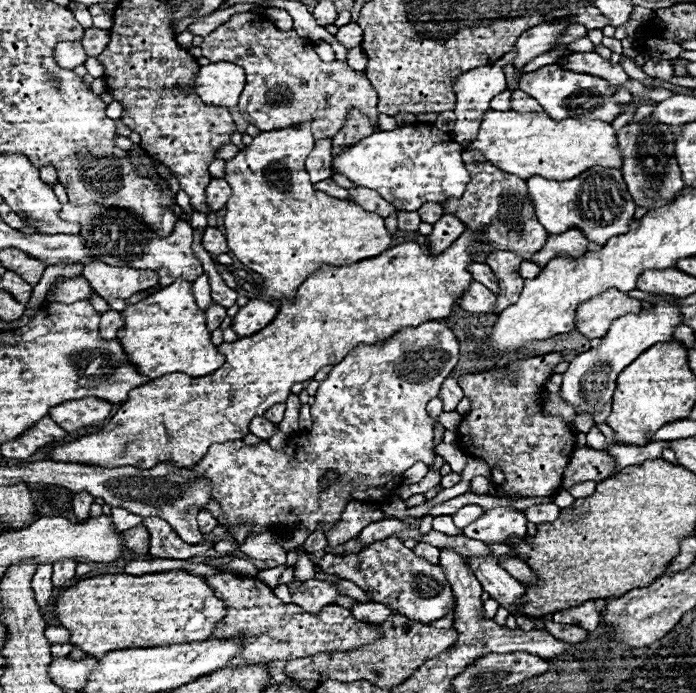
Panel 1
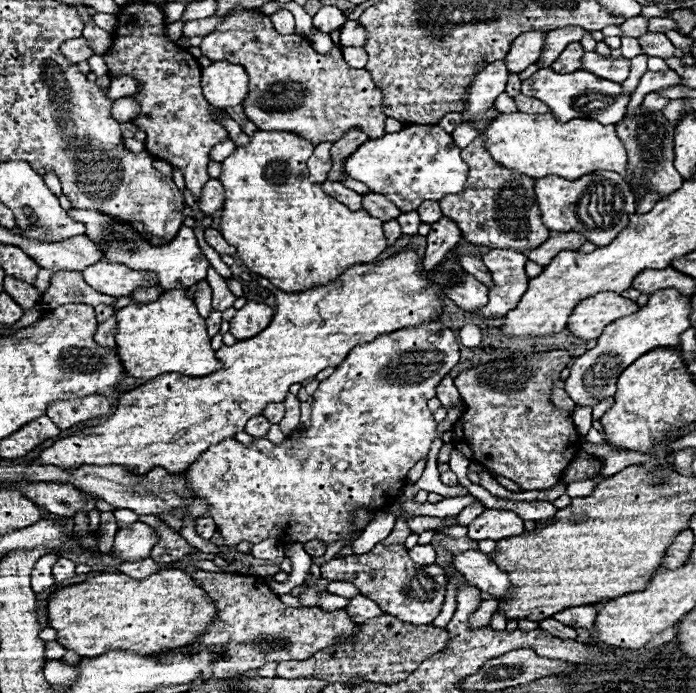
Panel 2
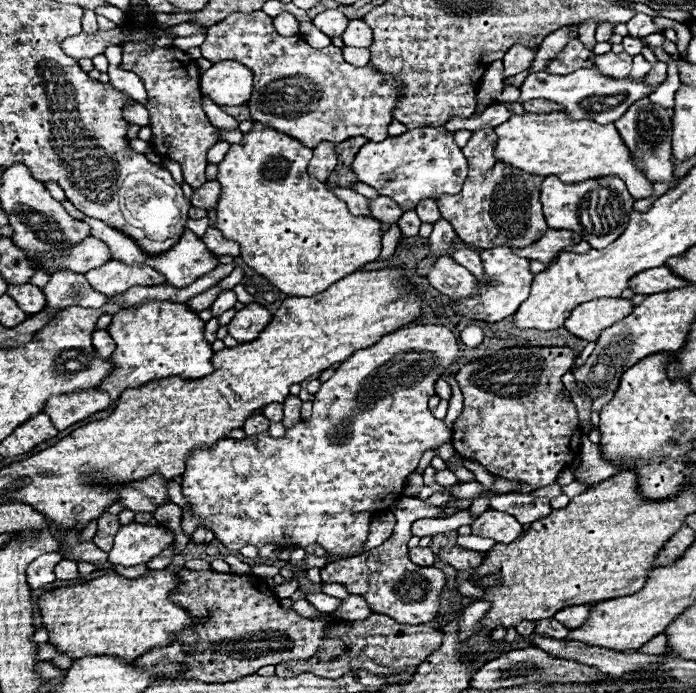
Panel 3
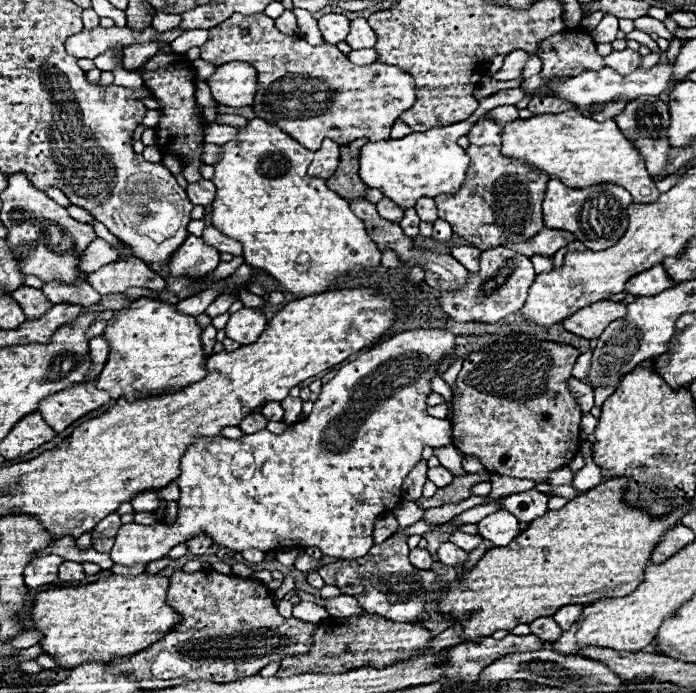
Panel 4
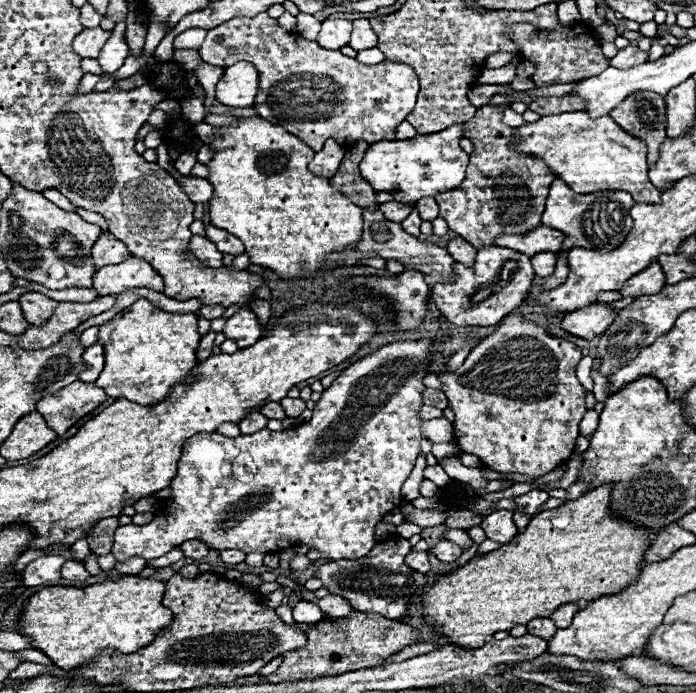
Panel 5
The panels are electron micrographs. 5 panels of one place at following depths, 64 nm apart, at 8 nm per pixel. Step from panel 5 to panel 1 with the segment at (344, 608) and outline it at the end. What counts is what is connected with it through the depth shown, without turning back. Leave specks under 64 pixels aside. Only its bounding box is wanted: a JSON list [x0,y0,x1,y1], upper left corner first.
[350,602,398,624]

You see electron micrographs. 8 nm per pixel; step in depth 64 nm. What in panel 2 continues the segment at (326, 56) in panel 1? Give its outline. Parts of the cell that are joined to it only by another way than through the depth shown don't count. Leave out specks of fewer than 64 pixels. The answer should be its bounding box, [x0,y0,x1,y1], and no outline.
[310,34,332,56]

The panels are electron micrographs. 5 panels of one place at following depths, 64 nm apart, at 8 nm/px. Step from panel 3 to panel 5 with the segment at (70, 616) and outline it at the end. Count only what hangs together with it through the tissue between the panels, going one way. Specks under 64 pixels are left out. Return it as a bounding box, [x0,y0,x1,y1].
[20,576,174,670]

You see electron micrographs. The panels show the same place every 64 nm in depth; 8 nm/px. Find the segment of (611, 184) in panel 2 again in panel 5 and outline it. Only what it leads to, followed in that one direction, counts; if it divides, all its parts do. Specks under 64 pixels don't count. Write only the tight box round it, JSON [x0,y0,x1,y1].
[542,180,634,252]

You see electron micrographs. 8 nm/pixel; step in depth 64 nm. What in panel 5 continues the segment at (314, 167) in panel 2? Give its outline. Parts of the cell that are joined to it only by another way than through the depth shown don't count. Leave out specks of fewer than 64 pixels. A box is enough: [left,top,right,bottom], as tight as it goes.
[308,138,344,178]

